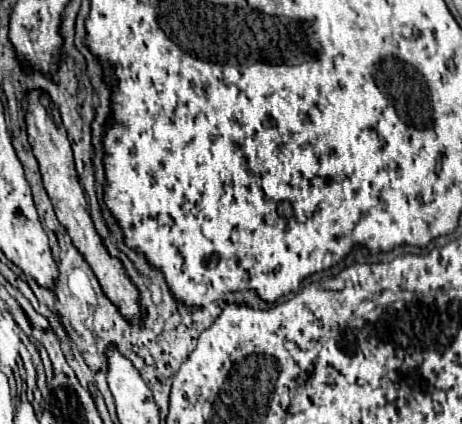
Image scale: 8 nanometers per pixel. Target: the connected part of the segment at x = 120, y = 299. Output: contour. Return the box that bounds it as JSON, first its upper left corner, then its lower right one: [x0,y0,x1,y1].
[26,92,144,324]

